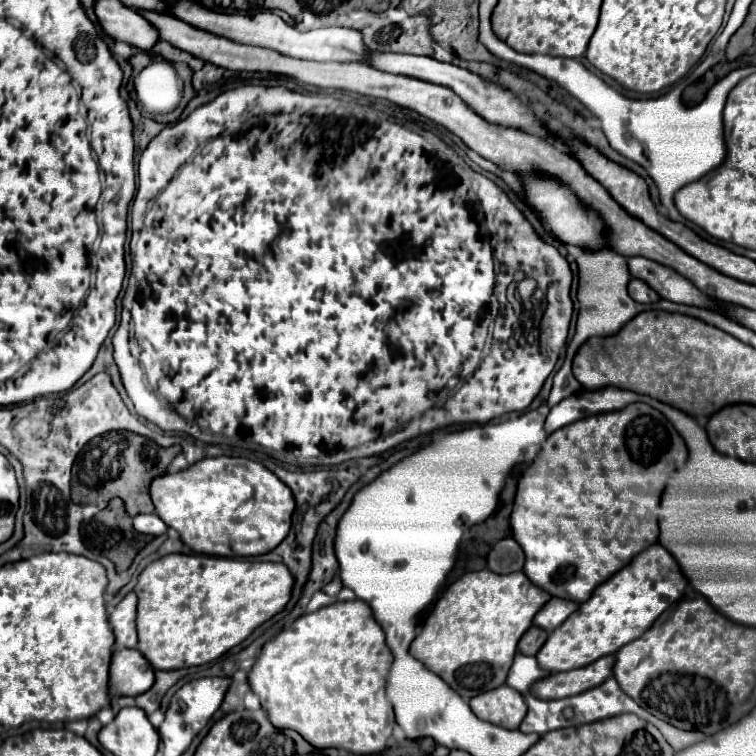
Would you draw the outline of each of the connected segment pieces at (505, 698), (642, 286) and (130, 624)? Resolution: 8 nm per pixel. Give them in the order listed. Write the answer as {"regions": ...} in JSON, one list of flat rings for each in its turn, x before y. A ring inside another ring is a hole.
{"regions":[[[507,685,475,695,469,705,479,719,501,725,505,729,517,729,527,713,523,695]],[[631,279,629,293,639,303,655,303,655,301,659,301,659,295,645,281,641,281,641,279]],[[127,593,109,615,109,625,115,635,115,649,135,647,137,645,137,631,135,631,135,593]]]}

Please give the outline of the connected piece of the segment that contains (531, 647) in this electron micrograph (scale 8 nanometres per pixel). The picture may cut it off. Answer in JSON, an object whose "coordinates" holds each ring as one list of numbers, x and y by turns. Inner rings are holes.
{"coordinates":[[531,625,531,627,523,633,523,637,519,639,517,649,519,649,519,653,535,655,545,641,547,641,547,631,545,631,545,629,539,629,537,625]]}

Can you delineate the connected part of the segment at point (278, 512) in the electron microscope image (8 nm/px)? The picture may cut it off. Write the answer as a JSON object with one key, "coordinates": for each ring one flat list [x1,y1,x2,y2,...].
{"coordinates":[[205,457,191,467,175,473,165,473,151,481,151,501,155,513,173,527,181,541,195,553,221,555,221,557,251,557,263,555,283,541,291,527,291,515,295,509,295,499,291,489,279,481,261,463,241,459,241,457]]}

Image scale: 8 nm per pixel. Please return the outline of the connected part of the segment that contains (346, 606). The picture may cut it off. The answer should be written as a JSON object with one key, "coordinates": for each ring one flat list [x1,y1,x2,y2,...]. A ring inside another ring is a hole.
{"coordinates":[[359,599,337,601,315,613,297,617,267,641,249,671,247,683,277,729,295,729,315,747,337,747,355,755,371,755,385,749,395,723,393,707,385,697,385,679,391,661,393,655,385,645,385,633,373,619,369,605]]}

